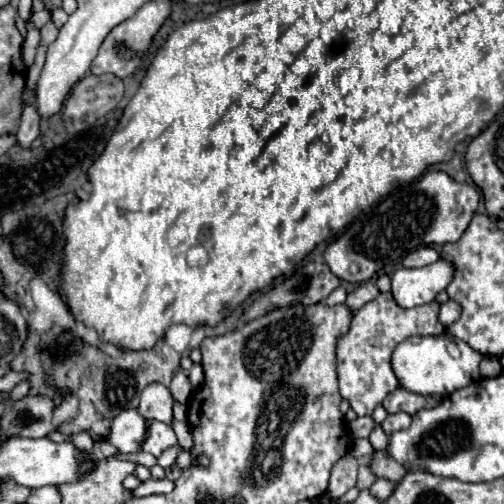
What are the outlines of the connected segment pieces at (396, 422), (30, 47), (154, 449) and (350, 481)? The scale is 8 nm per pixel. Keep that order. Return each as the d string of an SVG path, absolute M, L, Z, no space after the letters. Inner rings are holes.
M398 412L398 414L388 414L388 418L382 422L382 430L390 436L392 432L398 432L398 430L404 430L410 426L410 414L406 412Z
M30 20L26 22L26 30L28 30L28 34L26 34L26 40L24 40L24 46L22 46L22 58L24 58L26 66L30 66L34 62L36 48L40 44L40 32L38 32L38 28L32 26Z
M150 420L148 422L148 440L142 444L142 450L154 454L154 456L160 456L166 448L174 446L178 440L176 440L176 434L172 430L172 426L164 424L164 422L156 422L156 420Z
M352 454L340 458L332 468L326 494L330 498L342 498L356 484L356 472L358 472L358 462Z

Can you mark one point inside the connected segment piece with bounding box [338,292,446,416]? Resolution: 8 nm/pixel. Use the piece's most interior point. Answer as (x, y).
(364, 370)

